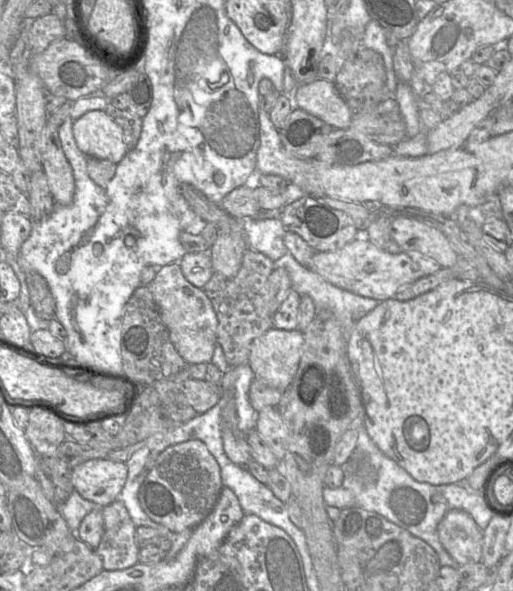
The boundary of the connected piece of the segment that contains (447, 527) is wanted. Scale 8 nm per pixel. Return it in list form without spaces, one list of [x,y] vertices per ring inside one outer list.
[[[461,509],[449,510],[438,524],[439,539],[459,565],[481,562],[483,529]]]

